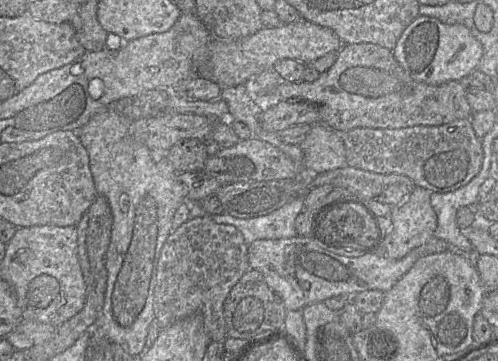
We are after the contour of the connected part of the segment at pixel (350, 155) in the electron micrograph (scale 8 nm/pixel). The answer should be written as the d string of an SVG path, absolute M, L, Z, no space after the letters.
M459 119L439 126L412 126L402 129L354 128L341 133L346 166L378 174L400 174L411 179L418 187L432 193L453 192L467 185L481 170L482 141L472 127L471 119Z

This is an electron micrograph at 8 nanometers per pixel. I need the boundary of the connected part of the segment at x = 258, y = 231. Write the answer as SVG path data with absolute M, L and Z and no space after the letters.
M297 197L276 211L259 217L240 219L228 214L210 215L200 203L190 203L189 219L211 217L217 224L231 225L243 235L245 243L278 240L297 236L295 219L304 210L304 197Z

